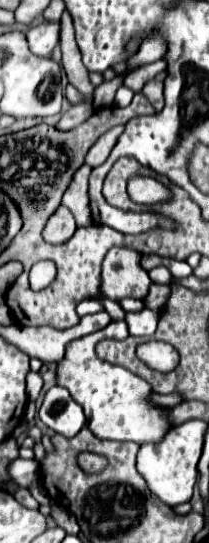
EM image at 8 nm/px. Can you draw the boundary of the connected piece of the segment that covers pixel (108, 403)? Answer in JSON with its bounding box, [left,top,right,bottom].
[57,321,167,443]

